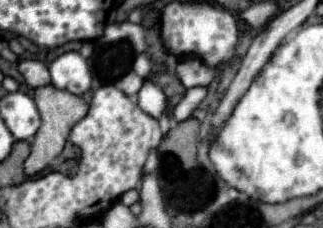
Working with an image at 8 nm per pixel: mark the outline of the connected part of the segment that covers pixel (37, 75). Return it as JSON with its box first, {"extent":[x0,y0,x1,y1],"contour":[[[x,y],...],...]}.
{"extent":[17,59,51,89],"contour":[[[23,59],[23,61],[19,61],[17,67],[19,67],[19,73],[23,75],[25,83],[27,83],[29,87],[33,87],[33,89],[51,83],[49,69],[47,69],[47,65],[43,65],[41,61],[35,61],[35,59]]]}

